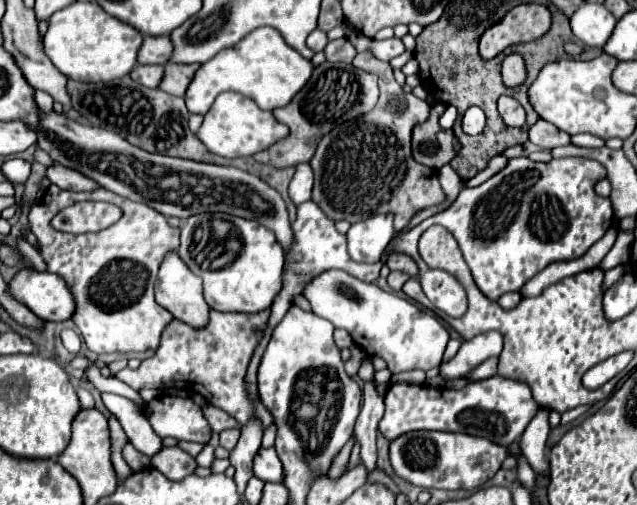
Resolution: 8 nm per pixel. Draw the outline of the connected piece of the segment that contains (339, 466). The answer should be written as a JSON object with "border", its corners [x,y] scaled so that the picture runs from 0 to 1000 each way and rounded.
{"border":[[[554,867],[538,883],[538,891],[532,895],[532,907],[526,907],[523,911],[523,923],[520,923],[520,931],[516,931],[516,943],[520,947],[535,947],[538,939],[542,939],[542,931],[545,931],[545,919],[548,919],[548,899],[551,899],[551,883],[554,883]]]}

